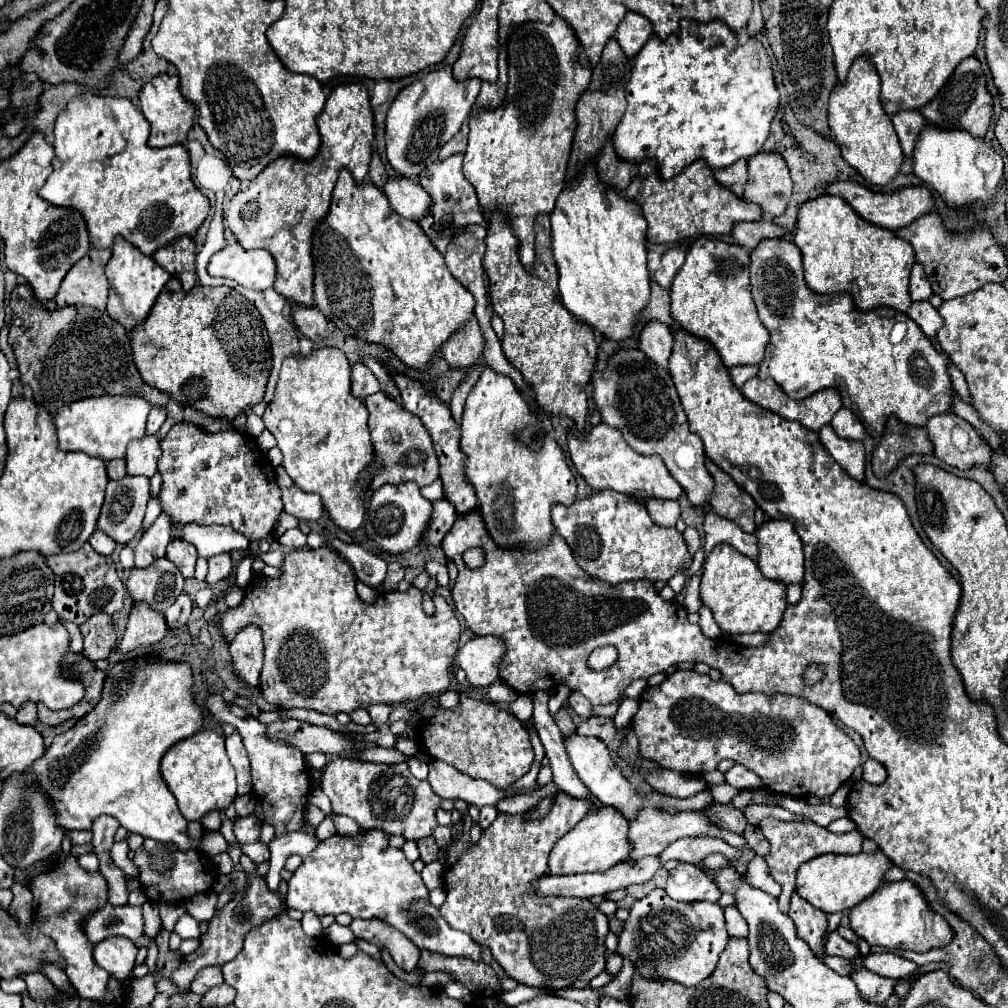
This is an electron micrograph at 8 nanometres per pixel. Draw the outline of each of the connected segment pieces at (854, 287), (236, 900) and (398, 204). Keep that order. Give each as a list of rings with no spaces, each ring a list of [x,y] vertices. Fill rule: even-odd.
[[[823,194],[805,202],[797,214],[793,242],[803,256],[805,282],[817,294],[851,294],[857,310],[873,310],[879,306],[897,312],[909,310],[909,274],[915,264],[911,244],[895,238],[891,230],[877,228],[859,218],[843,198]]]
[[[245,854],[241,856],[241,866],[243,866],[243,870],[249,874],[249,888],[245,890],[245,894],[233,896],[231,902],[227,902],[227,906],[225,906],[221,912],[217,912],[217,914],[209,920],[209,932],[201,936],[201,948],[199,948],[197,952],[189,954],[189,956],[181,962],[181,966],[171,974],[171,982],[177,984],[177,988],[179,988],[181,992],[189,992],[191,978],[193,978],[203,966],[223,966],[225,962],[233,960],[233,958],[239,954],[239,950],[241,950],[241,946],[243,946],[243,938],[245,938],[245,934],[247,934],[251,928],[255,928],[257,924],[261,924],[261,922],[265,922],[265,920],[275,918],[275,914],[279,914],[279,912],[285,910],[285,906],[281,904],[279,894],[269,892],[265,878],[255,874],[255,868],[257,868],[257,866],[251,862],[249,856],[245,856]]]
[[[387,178],[383,192],[389,198],[393,210],[403,218],[417,220],[427,212],[431,204],[429,194],[421,190],[421,186],[411,178]]]

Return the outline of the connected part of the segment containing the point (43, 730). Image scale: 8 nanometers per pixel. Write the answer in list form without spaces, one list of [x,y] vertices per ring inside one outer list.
[[[67,720],[67,722],[63,722],[63,724],[59,724],[59,726],[43,726],[41,722],[37,724],[37,730],[39,730],[39,734],[45,738],[45,746],[51,746],[51,742],[53,742],[53,738],[55,736],[59,736],[59,734],[63,734],[63,732],[67,732],[71,726],[75,724],[75,720]]]

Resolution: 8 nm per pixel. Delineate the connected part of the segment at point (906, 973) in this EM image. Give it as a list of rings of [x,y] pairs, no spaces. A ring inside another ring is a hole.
[[[869,954],[865,956],[865,966],[867,970],[875,972],[875,974],[881,974],[885,978],[909,978],[911,974],[917,972],[917,964],[911,962],[911,960],[905,960],[897,954]]]

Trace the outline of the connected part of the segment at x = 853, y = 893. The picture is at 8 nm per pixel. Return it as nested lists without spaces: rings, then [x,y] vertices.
[[[881,850],[873,854],[857,854],[857,856],[823,854],[799,866],[797,894],[827,914],[839,910],[851,910],[853,906],[857,906],[857,902],[871,896],[871,892],[875,892],[875,888],[883,884],[883,876],[887,868],[889,868],[889,858],[881,854]]]

